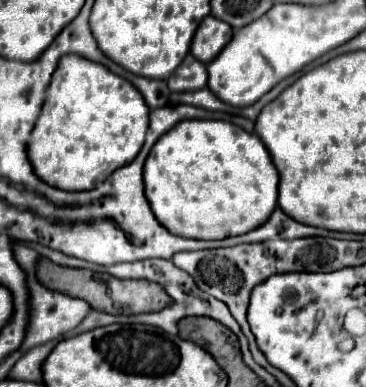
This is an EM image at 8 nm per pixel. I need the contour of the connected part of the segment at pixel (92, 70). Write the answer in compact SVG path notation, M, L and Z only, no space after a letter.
M66 54L60 58L52 82L46 88L46 100L42 114L28 138L28 154L34 172L50 186L62 190L90 190L98 182L104 182L114 170L130 164L142 144L150 124L150 108L142 94L122 76L110 72L106 66L92 62L80 54Z

